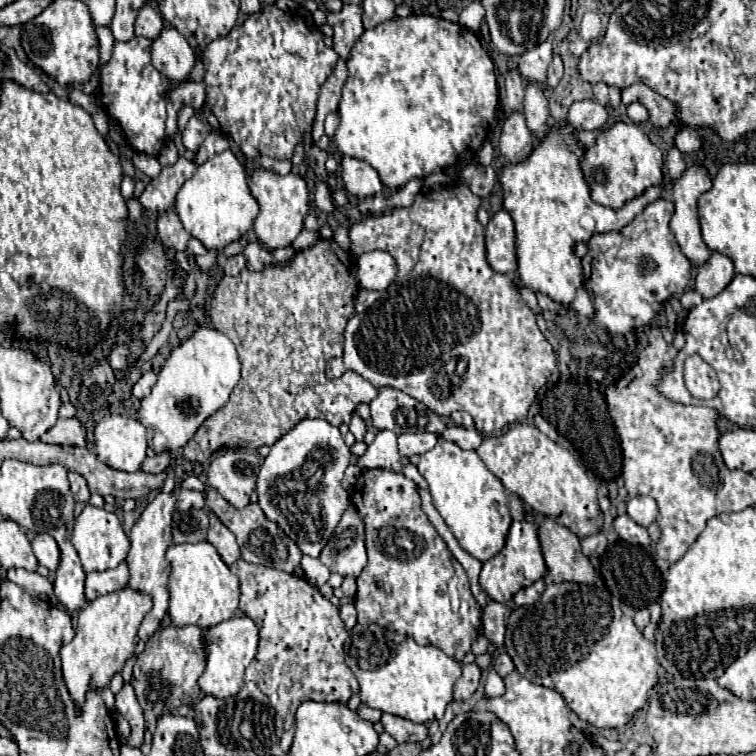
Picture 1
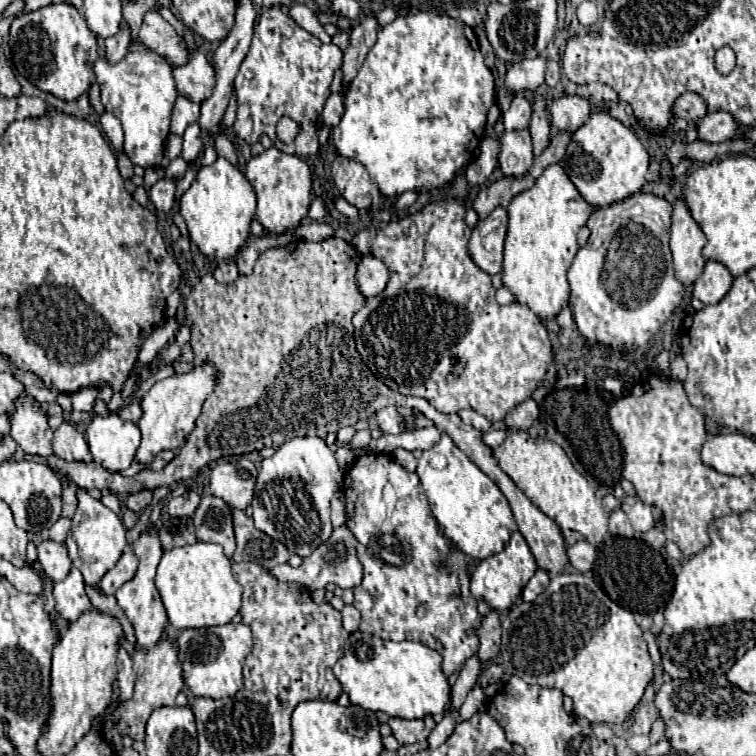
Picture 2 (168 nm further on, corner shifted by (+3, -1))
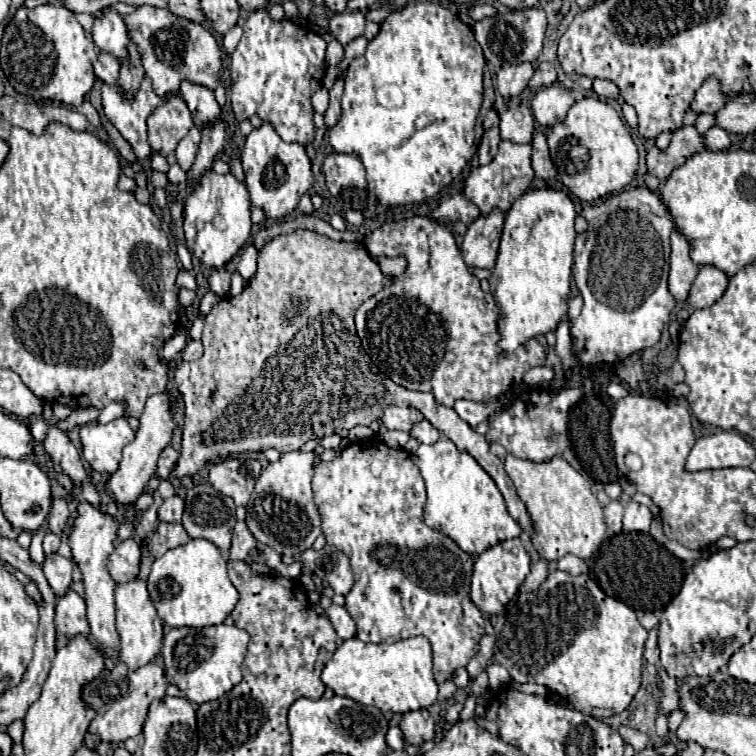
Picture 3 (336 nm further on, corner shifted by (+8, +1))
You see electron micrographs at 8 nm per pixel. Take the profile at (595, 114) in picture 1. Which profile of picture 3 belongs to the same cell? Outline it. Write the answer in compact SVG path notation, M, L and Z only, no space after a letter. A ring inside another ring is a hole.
M547 86L535 94L531 110L541 126L553 128L563 116L567 116L571 104L575 104L575 100L563 86Z

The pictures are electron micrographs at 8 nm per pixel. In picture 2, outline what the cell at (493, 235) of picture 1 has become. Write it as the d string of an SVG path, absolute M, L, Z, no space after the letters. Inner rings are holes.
M496 208L488 218L480 220L472 230L468 242L468 256L484 272L498 274L502 270L502 250L508 228L508 214L504 208Z

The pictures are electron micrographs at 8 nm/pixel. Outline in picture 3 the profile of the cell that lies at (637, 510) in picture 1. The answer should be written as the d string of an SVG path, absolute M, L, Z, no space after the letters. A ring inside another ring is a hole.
M629 502L623 516L623 530L625 532L649 532L651 524L651 510L643 504Z

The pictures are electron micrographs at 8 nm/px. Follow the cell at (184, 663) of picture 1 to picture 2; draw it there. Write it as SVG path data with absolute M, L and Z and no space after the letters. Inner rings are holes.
M170 640L158 642L152 650L136 650L132 654L134 662L134 672L136 672L136 682L134 682L134 694L130 700L116 704L114 710L114 720L120 736L130 736L132 740L144 740L144 728L146 720L152 714L152 710L160 706L172 706L176 694L184 686L184 674L180 670L178 654L176 654L176 644Z

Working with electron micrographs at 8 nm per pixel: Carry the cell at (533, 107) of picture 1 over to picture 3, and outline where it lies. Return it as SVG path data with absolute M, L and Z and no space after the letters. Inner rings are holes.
M535 130L533 134L533 154L531 154L531 164L533 164L533 170L535 170L535 176L537 178L549 178L549 176L555 176L555 168L553 168L553 162L549 158L549 148L547 148L547 140L545 140L545 134L541 130Z

